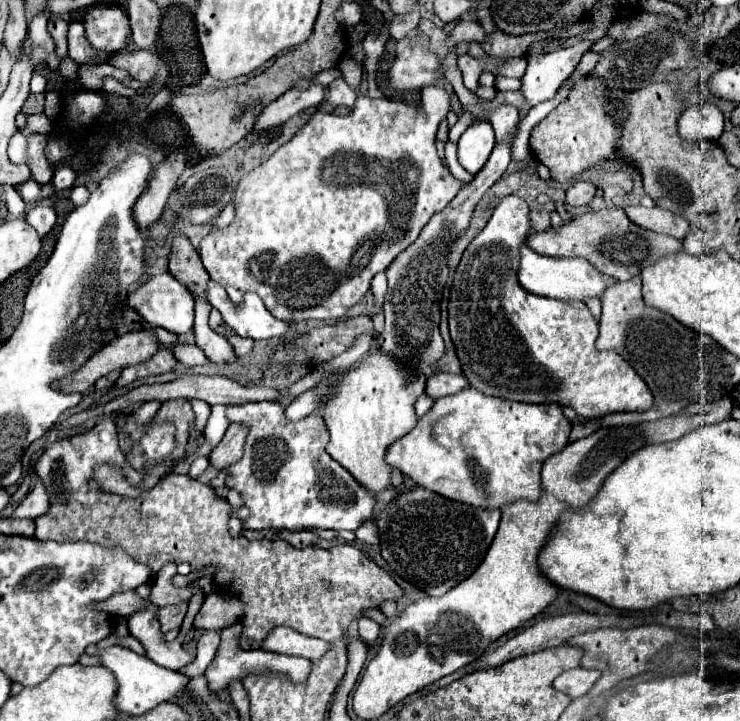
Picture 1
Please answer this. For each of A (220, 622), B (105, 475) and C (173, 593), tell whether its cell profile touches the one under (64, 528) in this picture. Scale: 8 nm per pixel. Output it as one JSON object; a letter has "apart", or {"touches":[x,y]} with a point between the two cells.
{"A":{"touches":[237,598]},"B":{"touches":[122,475]},"C":{"touches":[163,566]}}

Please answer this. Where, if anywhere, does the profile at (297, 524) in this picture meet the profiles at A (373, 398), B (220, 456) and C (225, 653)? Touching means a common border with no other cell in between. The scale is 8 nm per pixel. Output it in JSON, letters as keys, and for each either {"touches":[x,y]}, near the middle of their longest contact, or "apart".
{"A":{"touches":[339,462]},"B":{"touches":[243,443]},"C":"apart"}

